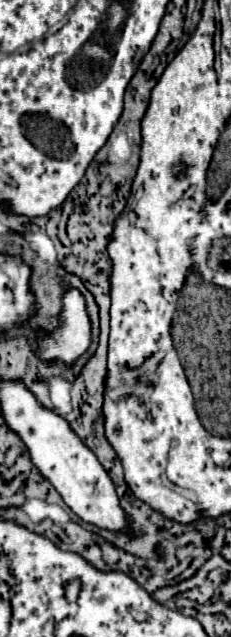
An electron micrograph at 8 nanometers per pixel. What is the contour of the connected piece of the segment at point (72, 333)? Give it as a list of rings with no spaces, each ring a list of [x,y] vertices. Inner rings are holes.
[[[69,290],[63,296],[63,326],[57,332],[47,334],[41,340],[41,352],[45,360],[63,360],[73,364],[91,344],[91,328],[89,316],[85,312],[85,300],[79,290]]]

